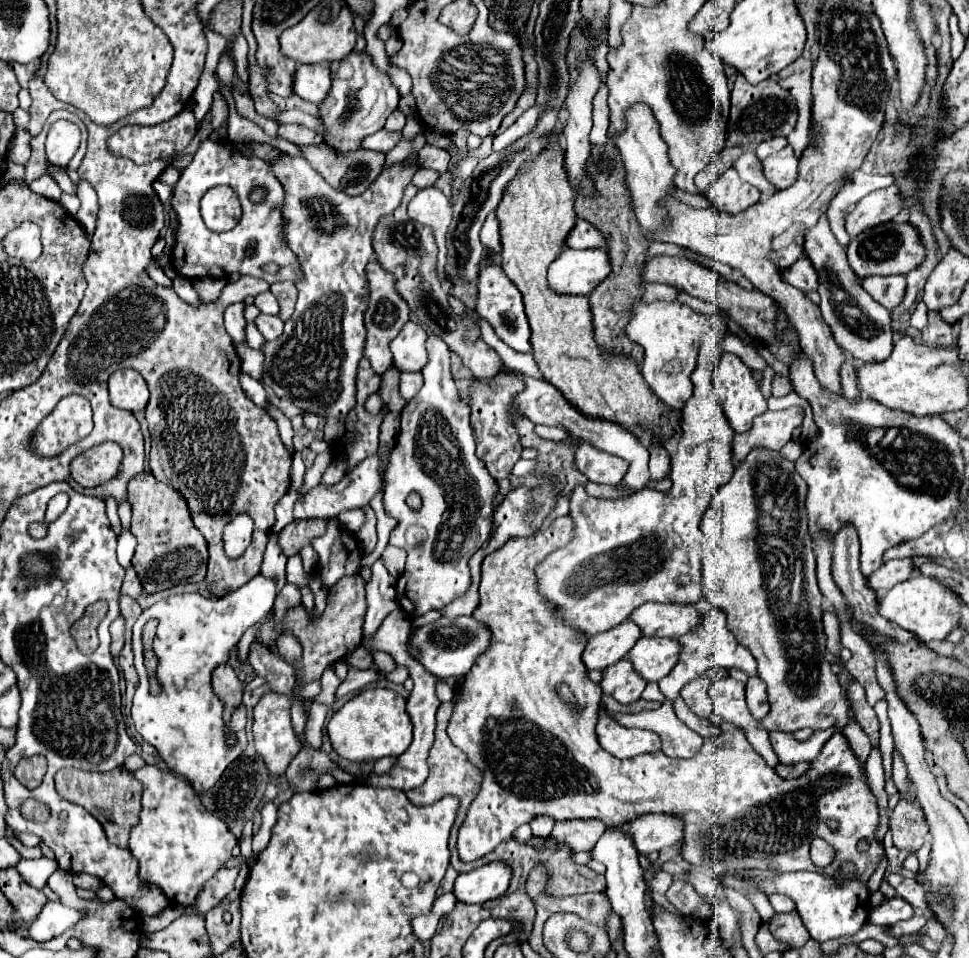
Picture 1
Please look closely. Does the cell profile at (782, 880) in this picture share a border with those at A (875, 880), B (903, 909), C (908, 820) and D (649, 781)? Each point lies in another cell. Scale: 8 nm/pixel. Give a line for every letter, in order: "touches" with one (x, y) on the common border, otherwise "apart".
A: touches (868, 887)
B: touches (868, 914)
C: apart
D: touches (829, 872)

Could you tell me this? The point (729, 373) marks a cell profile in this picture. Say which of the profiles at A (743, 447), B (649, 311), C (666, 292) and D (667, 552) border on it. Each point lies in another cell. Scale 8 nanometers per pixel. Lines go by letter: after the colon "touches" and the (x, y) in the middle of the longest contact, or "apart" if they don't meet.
A: touches (752, 423)
B: apart
C: apart
D: touches (714, 375)

